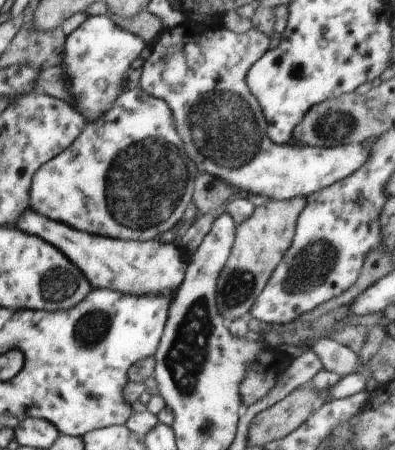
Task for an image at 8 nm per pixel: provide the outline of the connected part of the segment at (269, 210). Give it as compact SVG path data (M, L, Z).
M293 197L284 201L269 199L268 203L257 201L254 213L237 225L234 245L220 272L216 289L218 311L227 322L250 314L253 303L290 247L298 216L306 207L306 202L305 197Z

